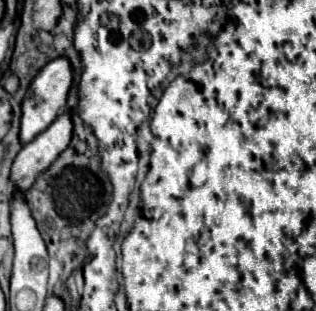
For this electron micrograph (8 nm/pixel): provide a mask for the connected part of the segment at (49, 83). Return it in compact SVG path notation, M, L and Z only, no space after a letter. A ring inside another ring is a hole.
M57 58L39 70L39 74L29 84L27 94L21 102L21 130L19 130L21 144L31 142L37 134L41 134L57 118L59 108L65 108L71 82L73 82L73 76L71 76L71 68L69 68L67 58Z

